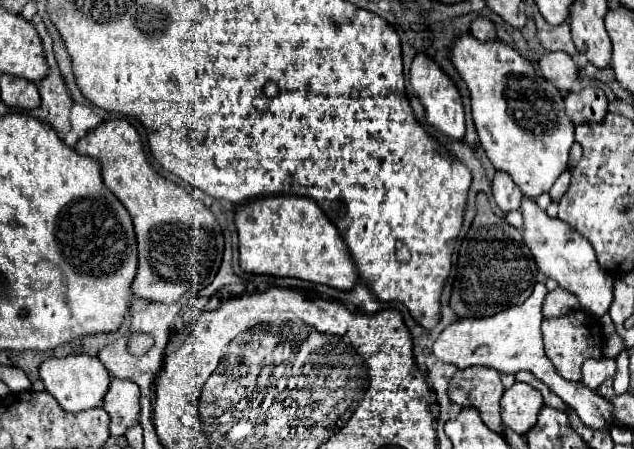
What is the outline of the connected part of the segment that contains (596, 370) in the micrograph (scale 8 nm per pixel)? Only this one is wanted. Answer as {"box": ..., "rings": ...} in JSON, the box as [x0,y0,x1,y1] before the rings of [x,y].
{"box":[582,357,616,389],"rings":[[[602,357],[602,359],[588,359],[582,367],[582,385],[588,389],[596,389],[608,377],[616,375],[616,361]]]}

